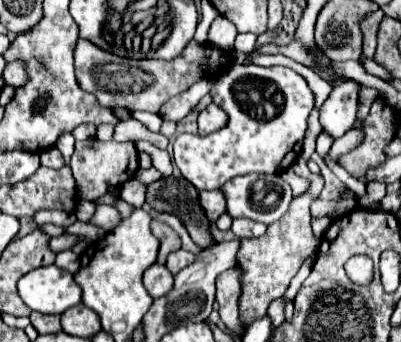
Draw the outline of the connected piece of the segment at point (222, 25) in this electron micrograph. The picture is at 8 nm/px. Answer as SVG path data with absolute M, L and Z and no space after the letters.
M216 17L210 25L210 31L208 31L208 43L210 45L216 45L218 49L222 51L234 51L234 39L236 39L238 31L236 27L224 19L224 17Z

